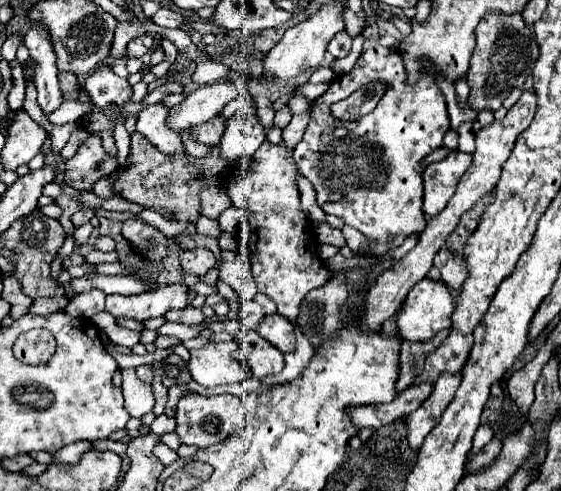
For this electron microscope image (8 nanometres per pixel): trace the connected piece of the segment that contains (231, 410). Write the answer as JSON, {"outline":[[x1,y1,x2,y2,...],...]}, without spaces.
{"outline":[[188,393,180,399,178,411,176,411,176,435,184,445,196,445,200,449,210,447,214,443,224,441,232,431,232,415,242,407,242,399,236,395,214,395,214,397,204,397,198,393]]}

